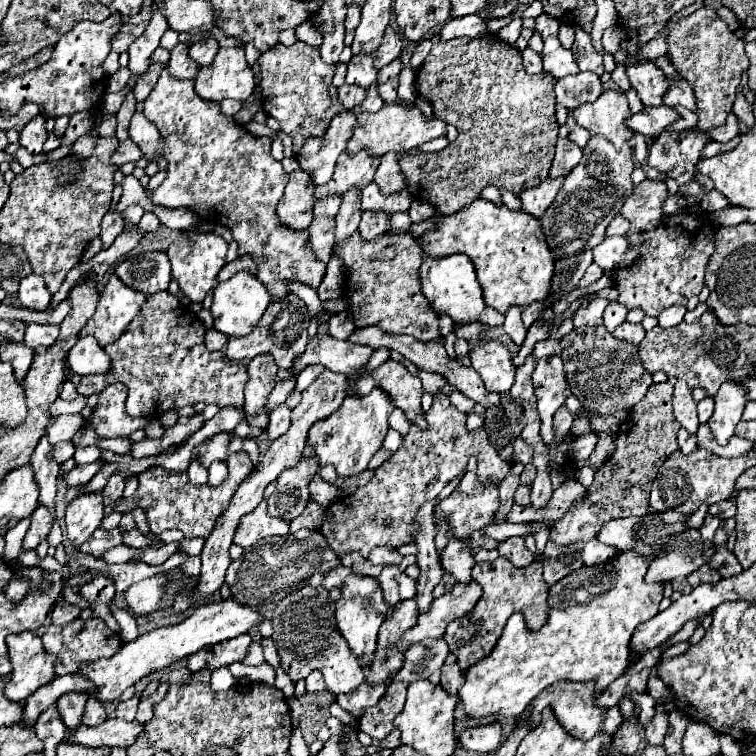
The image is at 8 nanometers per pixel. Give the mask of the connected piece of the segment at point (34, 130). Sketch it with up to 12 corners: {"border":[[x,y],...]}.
{"border":[[35,116],[19,144],[39,154],[47,140],[45,116]]}

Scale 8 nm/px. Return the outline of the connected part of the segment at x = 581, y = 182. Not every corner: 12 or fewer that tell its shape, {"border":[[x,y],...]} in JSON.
{"border":[[591,138],[541,218],[555,258],[527,328],[593,262],[633,192],[633,148]]}

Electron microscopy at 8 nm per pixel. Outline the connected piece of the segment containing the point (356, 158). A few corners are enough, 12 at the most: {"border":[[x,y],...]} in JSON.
{"border":[[367,152],[337,160],[329,184],[315,188],[315,198],[365,188],[379,166]]}

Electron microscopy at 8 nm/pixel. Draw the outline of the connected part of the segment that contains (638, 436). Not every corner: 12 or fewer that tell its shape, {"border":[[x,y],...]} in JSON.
{"border":[[669,382],[651,384],[619,426],[589,498],[553,528],[547,586],[583,566],[611,518],[649,512],[677,450]]}

